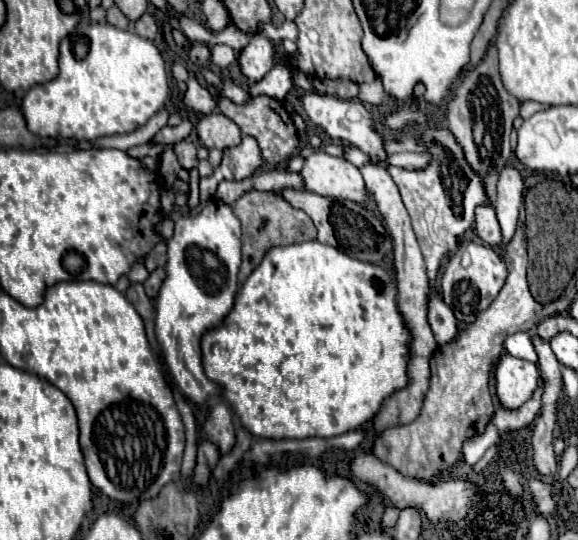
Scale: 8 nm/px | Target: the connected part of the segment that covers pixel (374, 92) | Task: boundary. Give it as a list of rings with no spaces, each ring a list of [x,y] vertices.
[[[376,78],[374,82],[370,84],[360,84],[360,92],[358,92],[358,98],[366,104],[372,104],[372,106],[378,106],[378,104],[386,104],[386,102],[392,102],[392,98],[382,90],[382,82]]]

